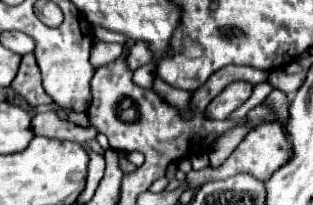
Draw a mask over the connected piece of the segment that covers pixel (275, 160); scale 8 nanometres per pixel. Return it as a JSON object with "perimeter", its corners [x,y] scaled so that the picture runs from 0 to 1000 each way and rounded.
{"perimeter":[[[834,600],[821,610],[815,629],[802,629],[783,678],[751,717],[751,737],[725,766],[725,785],[687,824],[687,834],[668,834],[674,815],[649,824],[649,834],[604,834],[604,844],[636,844],[636,854],[597,854],[597,883],[604,902],[597,912],[636,912],[661,883],[687,883],[687,873],[725,873],[725,863],[744,863],[757,844],[796,844],[821,873],[840,873],[853,883],[891,815],[904,815],[923,776],[930,776],[936,737],[930,737],[930,698],[917,678],[917,659],[904,649],[904,620],[891,600]]]}

